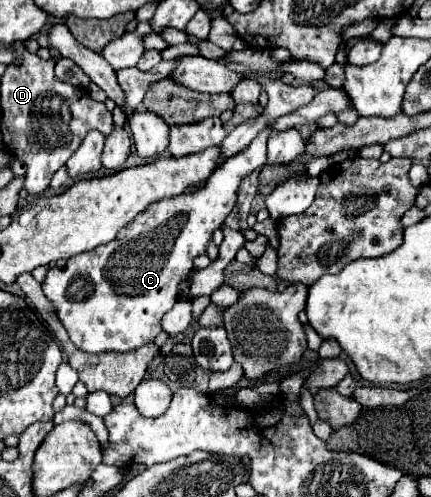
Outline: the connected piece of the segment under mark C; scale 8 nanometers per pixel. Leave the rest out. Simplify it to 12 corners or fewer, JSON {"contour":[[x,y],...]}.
{"contour":[[266,131],[204,187],[150,203],[42,291],[80,351],[148,345],[266,163]]}

